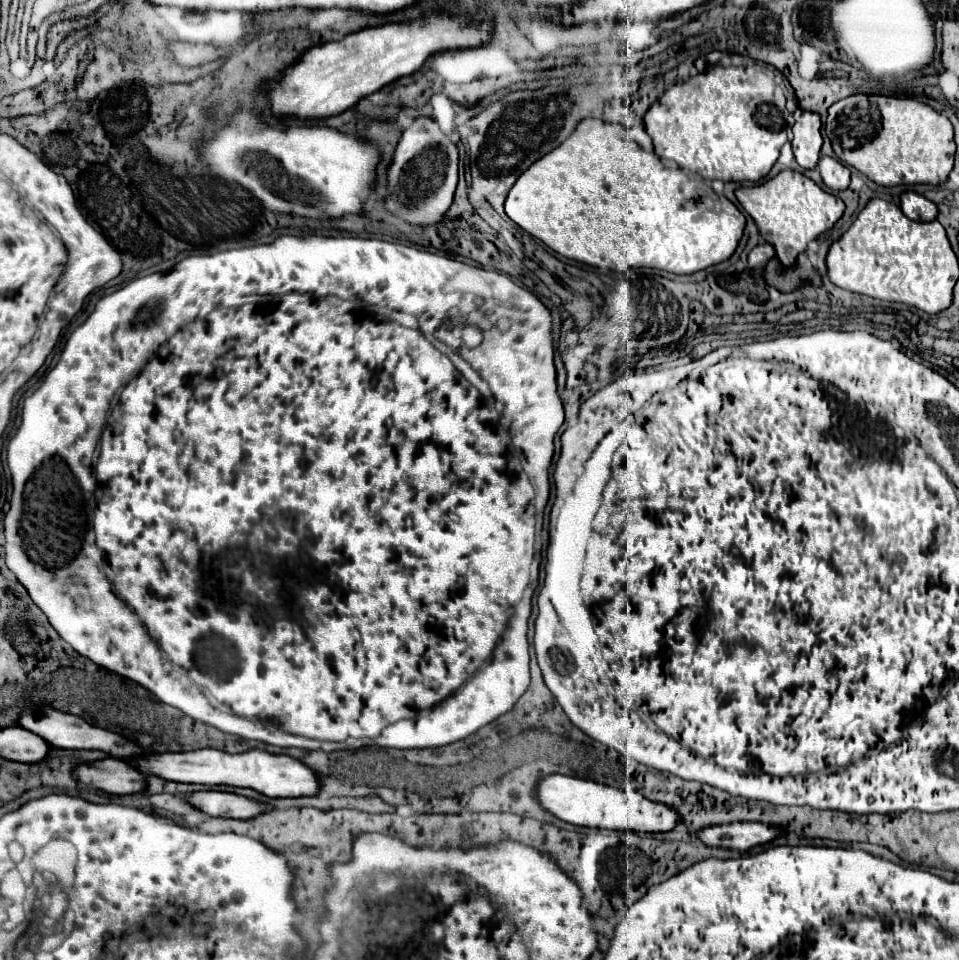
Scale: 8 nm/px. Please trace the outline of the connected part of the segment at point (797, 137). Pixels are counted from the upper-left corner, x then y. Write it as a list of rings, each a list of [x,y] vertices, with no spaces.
[[[797,108],[795,110],[795,124],[793,124],[793,154],[801,168],[815,168],[821,150],[821,118],[815,112],[807,112]]]

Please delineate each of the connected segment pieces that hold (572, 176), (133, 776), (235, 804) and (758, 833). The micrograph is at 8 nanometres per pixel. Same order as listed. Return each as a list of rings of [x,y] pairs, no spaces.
[[[591,118],[583,120],[575,128],[575,132],[569,136],[569,140],[565,140],[565,144],[559,144],[553,152],[549,152],[541,160],[533,162],[531,168],[525,170],[517,178],[515,186],[511,188],[511,192],[505,200],[505,214],[517,226],[521,226],[531,236],[545,242],[557,254],[561,254],[569,260],[577,260],[581,264],[593,266],[593,268],[613,270],[613,272],[627,272],[629,268],[657,268],[657,270],[665,270],[665,272],[673,272],[673,274],[693,274],[693,272],[705,270],[709,266],[715,266],[715,264],[727,260],[735,252],[735,248],[743,236],[743,228],[745,228],[745,216],[737,210],[737,206],[731,204],[723,194],[717,194],[705,180],[689,178],[689,174],[681,168],[669,168],[659,156],[643,150],[635,140],[631,140],[627,134],[627,128],[623,128],[621,124],[607,124],[603,120],[591,120]]]
[[[113,758],[77,766],[75,780],[93,784],[101,792],[113,796],[137,794],[145,792],[147,788],[147,776],[143,772],[133,768],[131,764],[125,764],[123,760],[113,760]]]
[[[193,792],[189,796],[189,802],[209,816],[237,818],[237,820],[249,820],[269,810],[267,804],[233,792]]]
[[[735,822],[735,824],[721,824],[721,826],[705,828],[703,832],[697,834],[697,838],[705,842],[707,846],[749,850],[757,844],[767,844],[781,834],[785,834],[781,828],[767,826],[761,822]]]

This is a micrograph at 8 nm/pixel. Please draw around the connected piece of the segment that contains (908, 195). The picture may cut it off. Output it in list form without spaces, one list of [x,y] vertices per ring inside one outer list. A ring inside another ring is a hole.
[[[901,192],[901,210],[907,218],[917,222],[931,222],[937,216],[937,206],[917,192]]]

